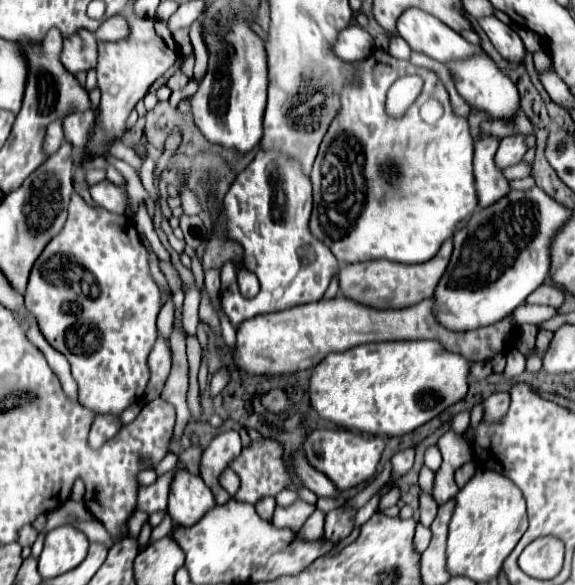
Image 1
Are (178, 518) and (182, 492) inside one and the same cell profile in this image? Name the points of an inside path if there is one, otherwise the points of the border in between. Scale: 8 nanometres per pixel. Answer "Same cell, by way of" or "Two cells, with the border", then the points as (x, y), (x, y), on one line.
Same cell, by way of (186, 510)

